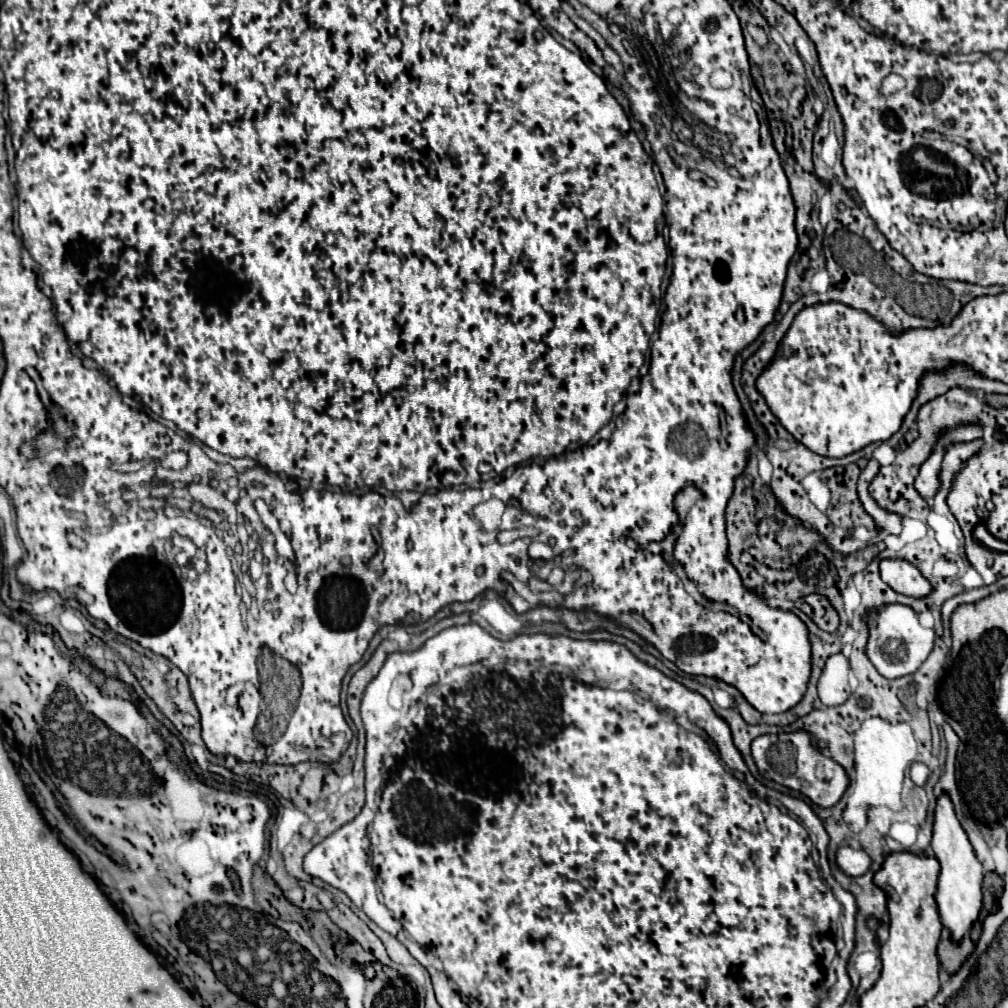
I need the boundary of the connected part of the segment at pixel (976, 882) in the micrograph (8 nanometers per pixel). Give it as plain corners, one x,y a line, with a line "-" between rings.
942,792
938,796
936,808
934,808
934,830
932,830
932,850
934,856
940,862
940,876
938,876
938,912
942,916
944,926
950,930
954,940
960,940
964,934
970,932
972,924
978,918
978,912
982,908
982,878
984,870
980,860
974,854
974,848
968,840
966,830
956,818
954,804
948,796
948,792

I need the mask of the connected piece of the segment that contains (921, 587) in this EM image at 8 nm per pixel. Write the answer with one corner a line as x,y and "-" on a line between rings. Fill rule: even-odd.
900,558
882,560
880,576
892,590
900,594
922,598
932,590
930,582
920,574
920,570
914,564
908,564
908,560
900,560

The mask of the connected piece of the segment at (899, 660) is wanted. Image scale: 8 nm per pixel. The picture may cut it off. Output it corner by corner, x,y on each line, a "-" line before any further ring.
886,604
884,608
870,610
866,614
866,624
868,624
866,656
884,678
900,678
916,672
934,646
934,630
924,628
918,620
918,614
910,606

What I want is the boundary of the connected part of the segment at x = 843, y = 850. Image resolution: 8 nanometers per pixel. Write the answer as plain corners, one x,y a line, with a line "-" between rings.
840,846
836,852
836,862
840,870
848,876
862,876
870,868
870,858
864,850
854,850
850,846

